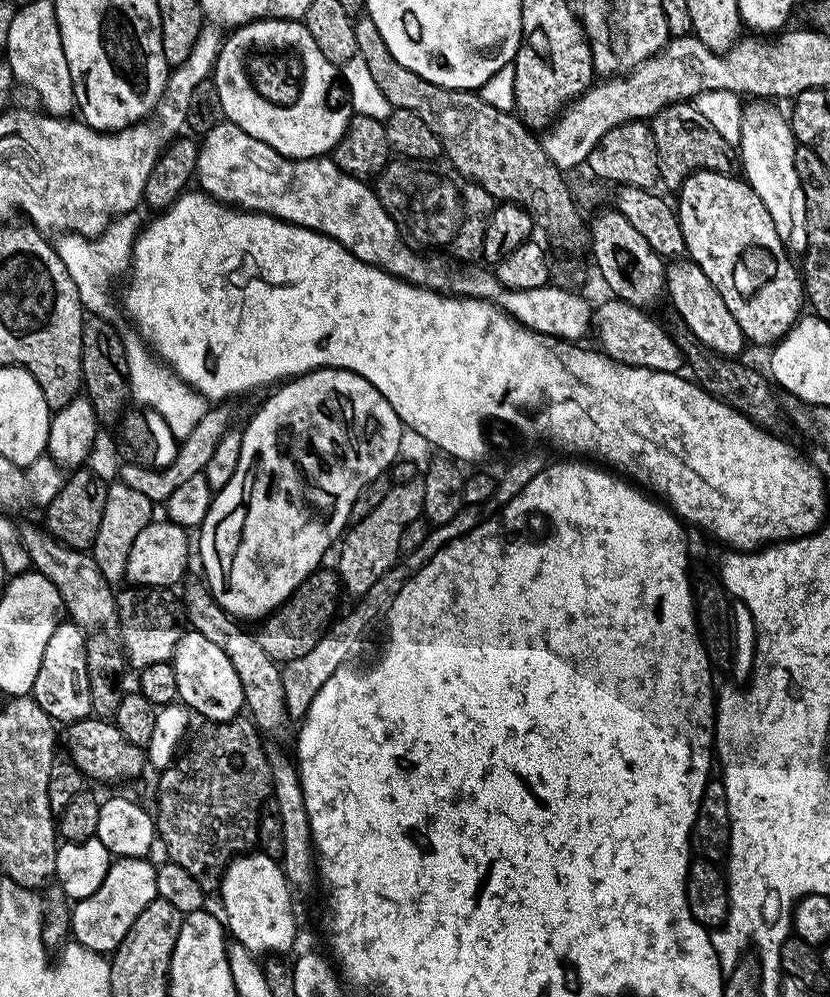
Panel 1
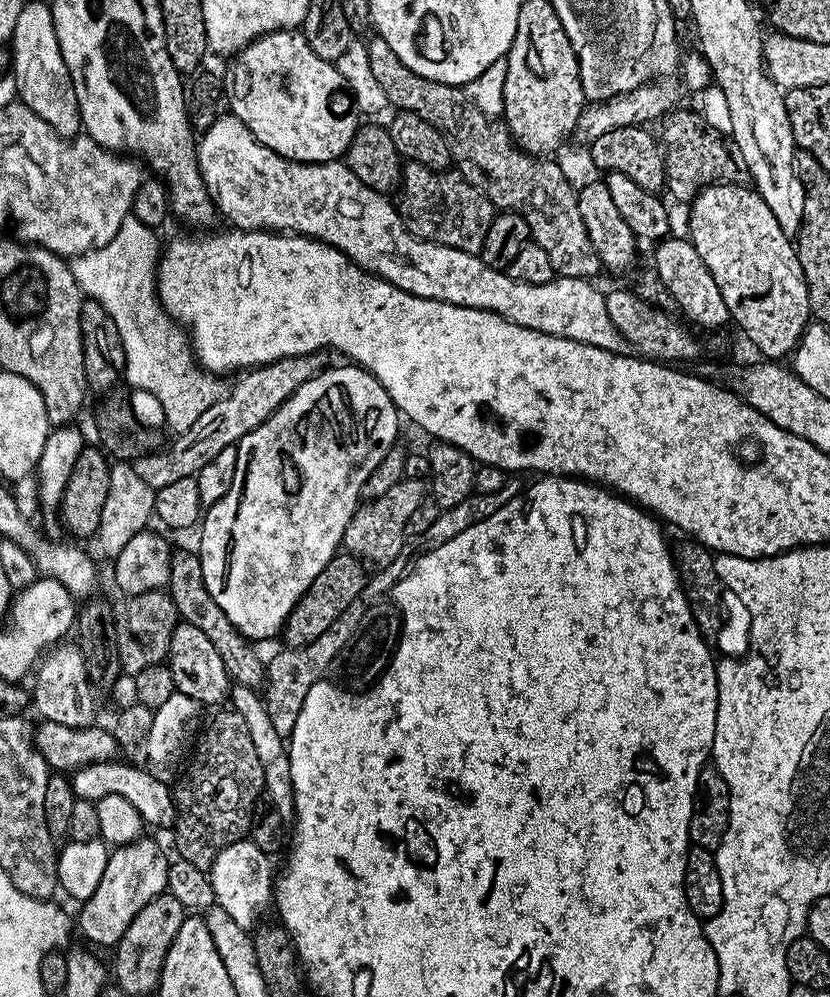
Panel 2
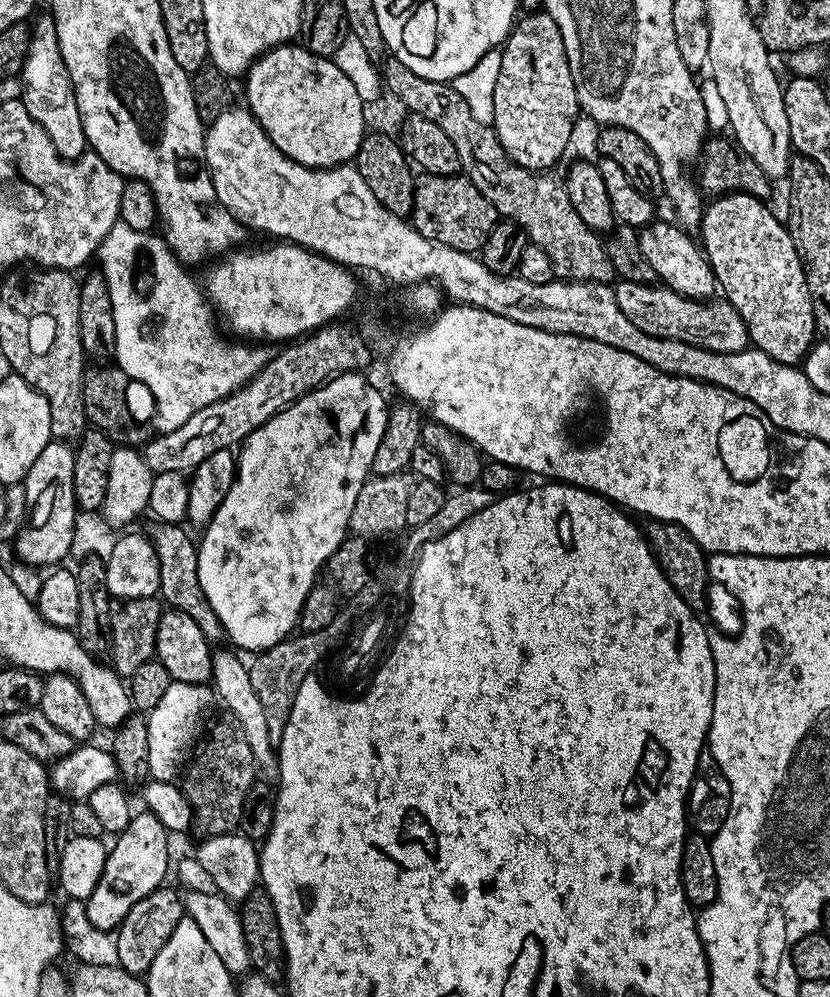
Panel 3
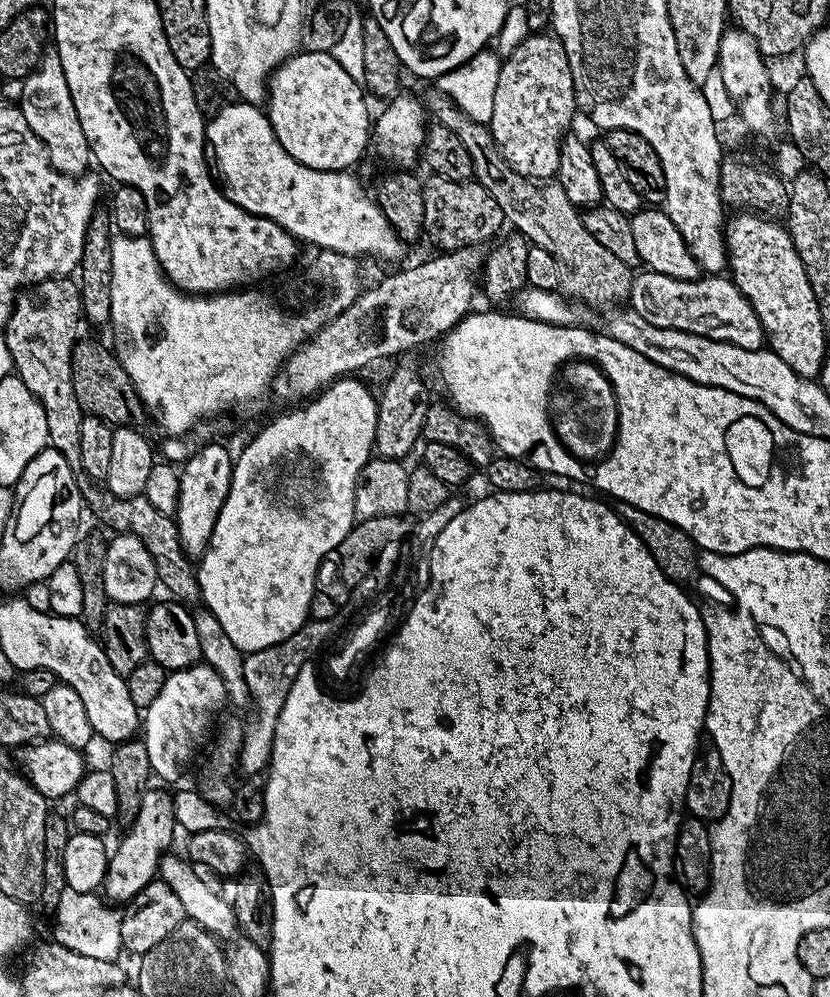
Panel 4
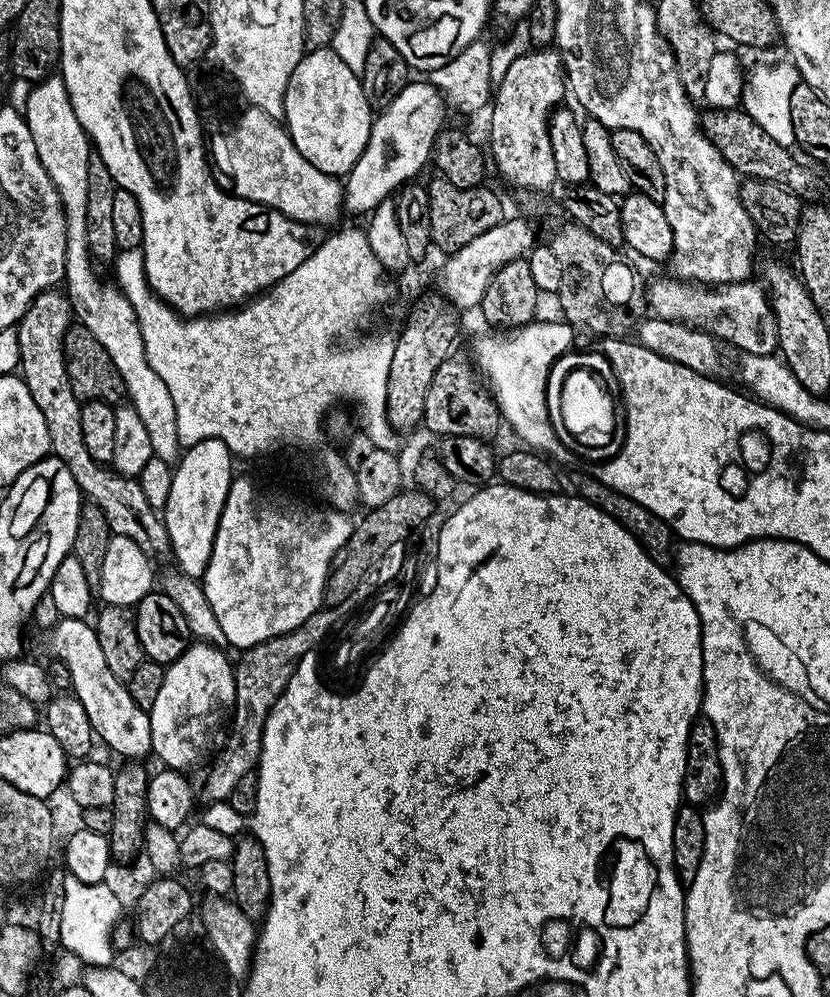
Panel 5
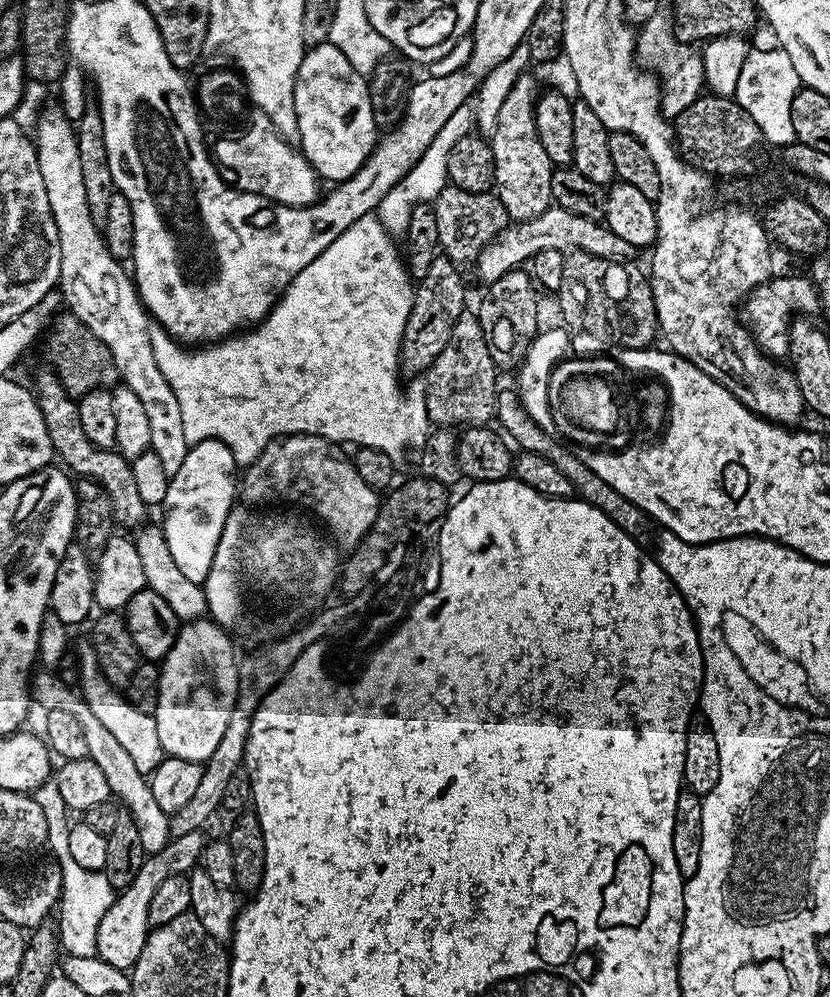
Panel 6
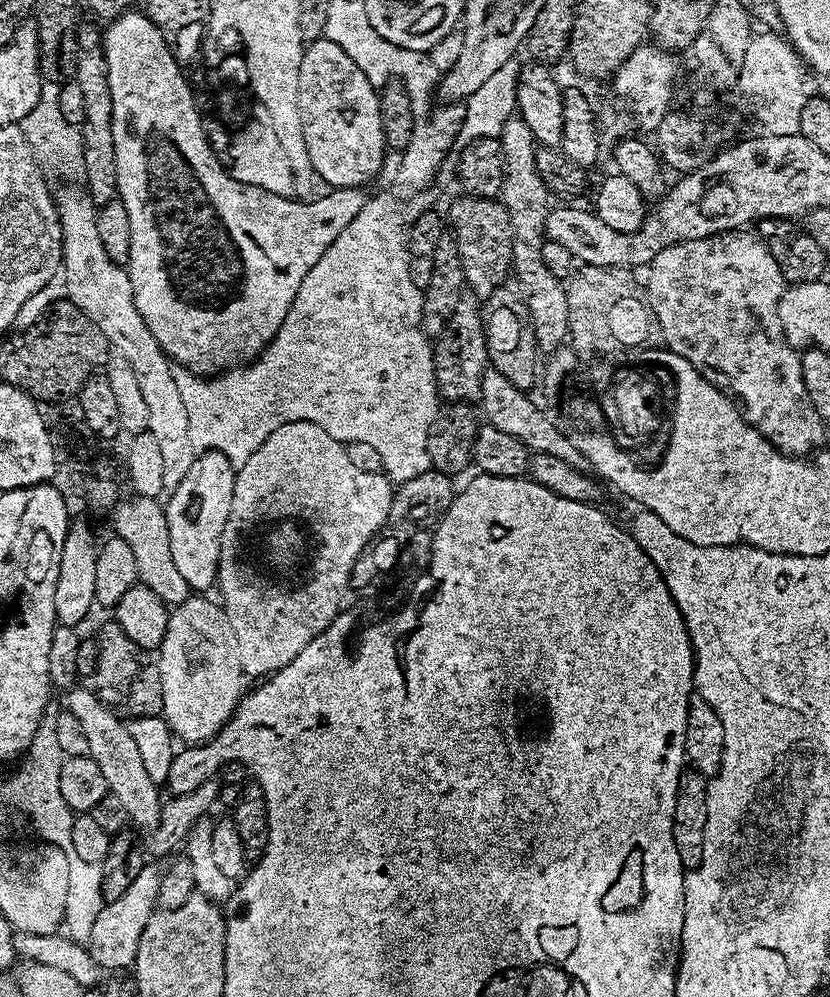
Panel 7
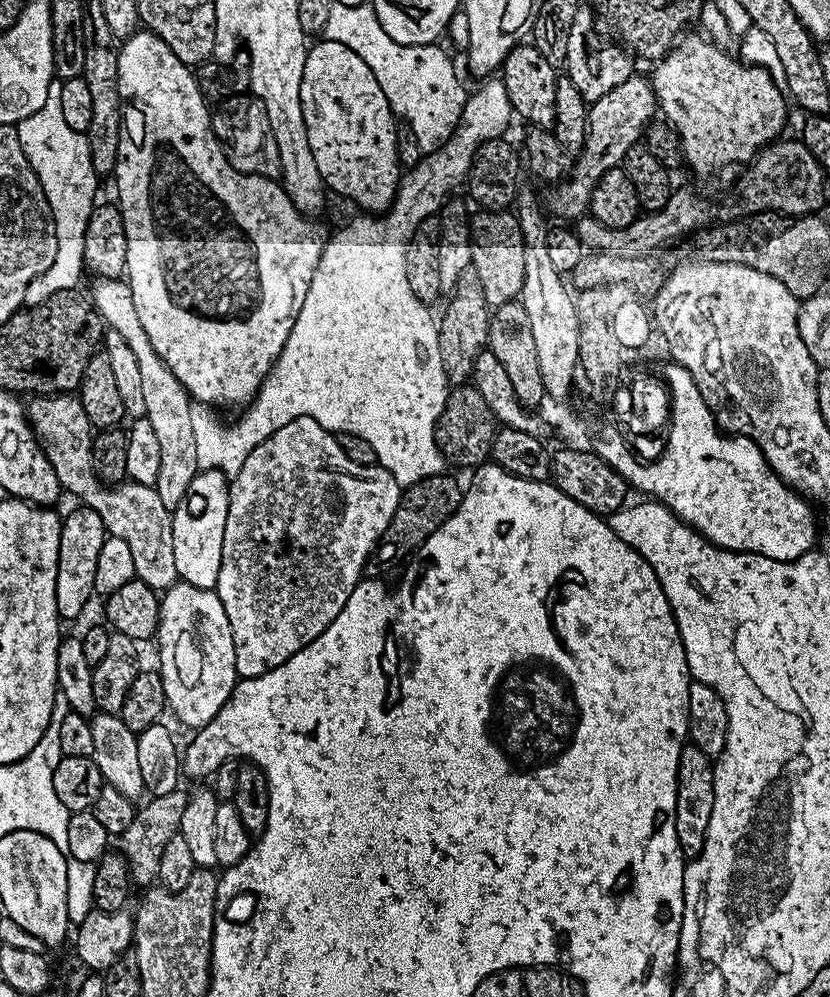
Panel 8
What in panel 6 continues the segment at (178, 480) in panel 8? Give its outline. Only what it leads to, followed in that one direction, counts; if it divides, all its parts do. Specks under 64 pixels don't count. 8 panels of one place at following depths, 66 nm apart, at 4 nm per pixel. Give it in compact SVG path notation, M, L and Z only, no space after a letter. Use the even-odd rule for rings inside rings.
M45 107L39 113L34 125L34 143L38 166L42 170L42 182L46 182L46 198L50 198L50 210L54 214L54 226L58 226L58 250L60 251L60 283L58 291L63 303L68 304L67 311L77 316L95 336L106 342L106 350L120 371L123 387L134 390L134 395L142 401L146 419L150 425L150 451L158 454L163 469L171 478L178 474L178 466L186 459L190 445L186 442L186 434L182 427L182 410L178 406L178 398L174 398L174 390L170 390L170 382L162 378L162 370L158 370L158 362L154 362L154 350L150 346L150 317L145 309L129 269L119 260L115 260L106 246L101 229L90 218L90 210L86 206L86 189L82 182L82 165L78 159L78 142L73 121L64 115L63 107Z

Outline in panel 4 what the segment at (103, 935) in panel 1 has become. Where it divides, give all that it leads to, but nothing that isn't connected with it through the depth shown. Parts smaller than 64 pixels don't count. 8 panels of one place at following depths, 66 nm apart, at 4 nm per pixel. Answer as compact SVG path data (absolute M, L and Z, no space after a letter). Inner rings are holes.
M156 786L149 787L142 798L142 806L138 806L138 814L127 829L128 832L120 840L120 845L108 857L108 872L104 875L102 892L109 901L133 900L138 890L145 888L151 880L157 879L160 870L160 832L177 831L176 811L172 808L173 797L159 792Z

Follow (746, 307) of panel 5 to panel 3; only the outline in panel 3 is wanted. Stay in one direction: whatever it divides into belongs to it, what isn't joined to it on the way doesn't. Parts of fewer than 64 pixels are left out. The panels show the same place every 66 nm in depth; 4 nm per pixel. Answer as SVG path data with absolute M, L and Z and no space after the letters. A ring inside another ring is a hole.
M620 280L617 285L614 291L622 314L626 314L626 318L630 318L630 322L634 322L638 330L646 330L646 334L686 342L722 354L743 352L749 347L748 331L738 310L734 310L734 306L723 298L712 298L707 302L691 300L656 282L639 284Z

